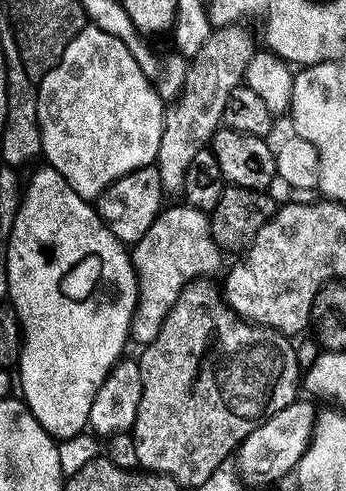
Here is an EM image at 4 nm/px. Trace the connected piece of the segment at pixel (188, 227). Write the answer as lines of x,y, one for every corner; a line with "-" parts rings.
167,206
160,211
148,233
144,233
144,237
140,237
140,241
132,247
138,300
130,321
130,339
138,342
138,345
151,343
156,333
160,333
164,317
168,317
172,305
176,305
187,285
199,276
209,276
209,271
218,271
222,267
224,253
212,237
207,212
198,207
181,206

